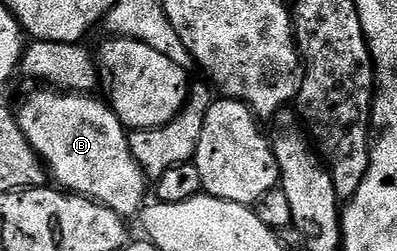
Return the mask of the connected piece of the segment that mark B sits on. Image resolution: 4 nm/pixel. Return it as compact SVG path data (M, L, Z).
M59 89L32 91L20 103L18 118L26 141L44 162L47 174L57 179L65 192L82 195L129 217L145 206L146 176L128 148L126 128L103 98Z

